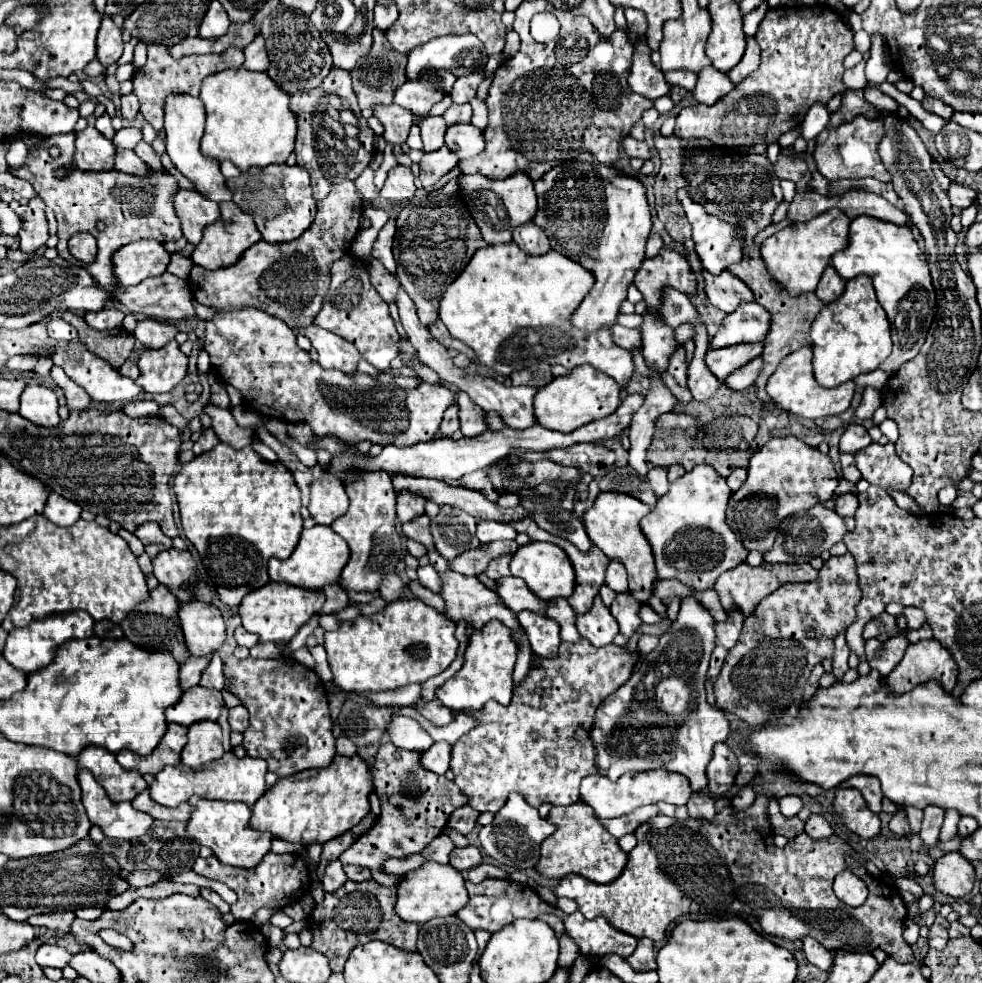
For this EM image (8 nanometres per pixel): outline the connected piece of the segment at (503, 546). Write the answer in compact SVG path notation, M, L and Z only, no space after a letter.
M491 541L487 545L481 545L477 549L471 549L467 553L461 553L459 557L449 561L449 569L457 571L461 575L479 575L487 569L489 561L507 553L515 553L519 545L515 541Z

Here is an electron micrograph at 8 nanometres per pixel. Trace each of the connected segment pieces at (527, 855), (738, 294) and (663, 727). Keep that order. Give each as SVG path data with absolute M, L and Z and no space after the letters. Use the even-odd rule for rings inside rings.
M511 793L509 801L495 813L495 819L489 825L481 827L479 841L483 845L483 851L489 853L501 865L513 869L531 869L539 861L539 847L543 839L551 833L555 833L555 825L541 819L537 809L531 807L521 793Z
M703 270L702 274L705 293L707 293L711 305L719 307L721 311L731 313L737 309L739 303L753 301L751 289L739 277L735 277L731 271L725 271L721 275L711 275L711 273Z
M693 597L681 601L679 617L671 629L659 639L655 651L651 651L641 667L623 683L615 693L605 697L595 713L595 723L589 733L595 745L595 763L599 773L609 779L619 779L629 771L655 771L665 769L681 773L689 779L691 789L705 791L705 769L713 757L713 745L725 741L729 735L729 721L717 705L709 705L705 699L705 679L709 657L715 647L715 621L711 613ZM629 709L641 709L641 729L619 729ZM611 731L621 731L611 747ZM623 749L629 751L623 755Z

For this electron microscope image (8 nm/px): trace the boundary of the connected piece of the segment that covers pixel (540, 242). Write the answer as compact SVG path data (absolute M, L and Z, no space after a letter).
M525 223L525 225L519 225L513 233L513 241L529 255L543 255L547 253L551 247L549 247L549 241L545 237L545 233L535 227L533 223Z

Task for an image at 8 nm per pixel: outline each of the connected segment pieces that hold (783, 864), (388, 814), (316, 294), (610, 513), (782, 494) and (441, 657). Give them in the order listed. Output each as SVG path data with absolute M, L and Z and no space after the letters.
M759 795L757 801L745 811L725 807L715 815L711 823L699 819L681 821L675 817L657 815L649 823L641 825L635 831L635 837L637 847L629 853L629 861L619 879L607 885L599 885L579 875L567 875L559 881L553 893L557 897L573 899L587 919L603 915L615 929L629 933L637 939L647 937L651 941L663 941L667 927L685 913L711 913L721 917L743 915L757 919L767 935L783 937L787 941L797 941L811 935L829 951L845 949L855 953L863 951L873 953L875 949L883 949L889 957L895 957L895 961L899 963L915 961L911 945L905 943L901 935L907 919L907 905L901 899L899 889L891 883L883 887L881 879L865 871L865 865L855 865L853 873L863 877L863 881L869 887L869 897L859 907L851 907L839 901L833 893L833 879L837 873L849 867L845 857L851 853L851 847L837 835L815 841L805 833L789 841L783 849L775 847L767 815L767 799L763 795Z
M383 743L379 747L371 773L377 797L381 801L381 815L365 835L361 835L345 853L341 853L339 861L365 867L371 871L373 881L385 887L395 887L403 875L381 873L381 865L391 857L405 859L411 853L423 851L437 835L441 835L449 815L467 803L467 795L463 795L453 781L425 769L421 765L421 753L399 749L393 743Z
M343 181L333 185L331 193L319 203L313 225L295 241L283 245L257 241L241 255L235 265L217 271L207 271L195 265L189 275L195 301L215 309L255 307L283 319L291 329L311 325L329 289L329 267L349 251L359 231L361 215L363 199L359 197L355 183Z
M601 493L595 501L595 505L585 513L585 531L593 545L597 545L609 559L619 559L629 575L629 591L639 603L647 603L655 583L659 581L655 573L655 559L651 555L651 545L647 537L643 537L643 531L639 529L639 521L649 513L651 509L641 503L639 499L623 493Z
M789 435L781 439L767 441L749 463L749 477L727 505L727 521L735 535L747 545L747 549L771 549L777 525L799 511L811 509L815 503L823 503L833 497L839 485L839 475L831 459L817 447L803 443L801 439Z
M401 597L399 601L391 601L371 617L359 615L353 621L343 621L337 631L325 633L325 643L323 643L327 651L329 667L333 671L333 681L345 691L355 691L355 693L387 691L411 683L425 683L429 677L445 671L457 657L459 641L455 637L455 627L457 623L447 619L437 609L431 609L419 599L407 599L407 597Z

